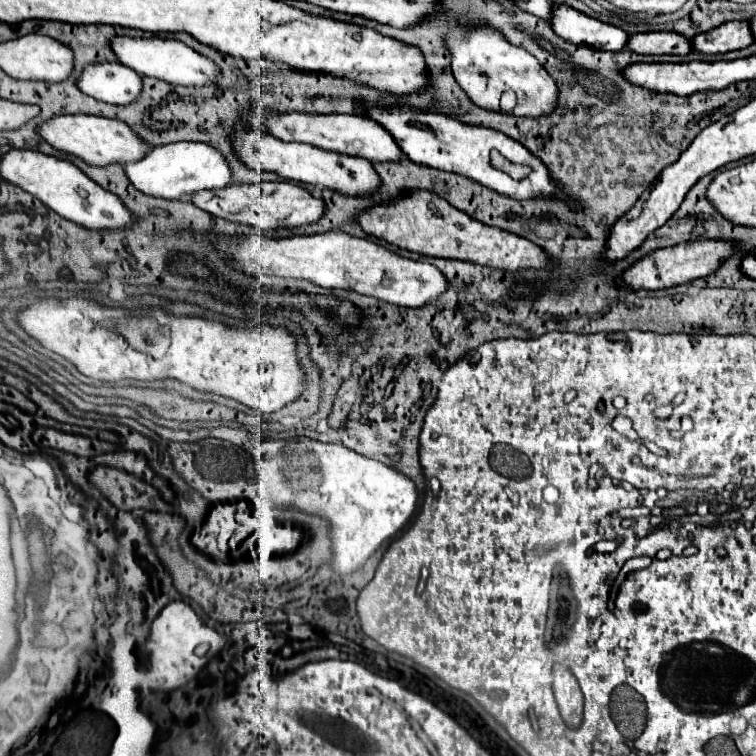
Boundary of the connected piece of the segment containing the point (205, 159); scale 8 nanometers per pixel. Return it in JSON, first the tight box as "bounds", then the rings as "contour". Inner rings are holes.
{"bounds":[125,143,233,199],"contour":[[[169,143],[149,151],[149,157],[125,167],[125,173],[135,189],[161,199],[183,199],[203,189],[223,189],[233,185],[233,171],[223,153],[207,143]]]}

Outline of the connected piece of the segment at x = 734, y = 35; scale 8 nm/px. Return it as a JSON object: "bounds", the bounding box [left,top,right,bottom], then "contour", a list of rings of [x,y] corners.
{"bounds":[691,21,753,55],"contour":[[[729,21],[725,25],[719,25],[717,29],[711,29],[691,39],[693,51],[703,53],[703,55],[737,51],[751,43],[753,43],[753,35],[749,33],[747,21]]]}

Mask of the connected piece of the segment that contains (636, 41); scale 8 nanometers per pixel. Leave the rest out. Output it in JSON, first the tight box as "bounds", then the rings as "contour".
{"bounds":[627,33,689,55],"contour":[[[637,33],[627,41],[627,49],[639,55],[687,55],[689,39],[679,33]]]}

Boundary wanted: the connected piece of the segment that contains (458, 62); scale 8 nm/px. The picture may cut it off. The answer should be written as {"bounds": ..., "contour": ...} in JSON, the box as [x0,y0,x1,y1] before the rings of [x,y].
{"bounds":[443,19,557,117],"contour":[[[455,19],[449,23],[443,41],[451,57],[453,75],[475,105],[499,111],[501,93],[515,91],[517,105],[513,109],[513,115],[537,117],[553,111],[553,105],[557,101],[557,85],[531,53],[511,45],[499,29],[487,25],[463,25],[459,23],[459,19]]]}

